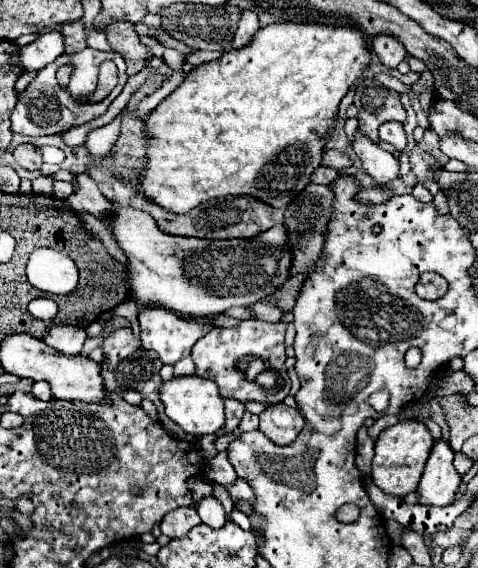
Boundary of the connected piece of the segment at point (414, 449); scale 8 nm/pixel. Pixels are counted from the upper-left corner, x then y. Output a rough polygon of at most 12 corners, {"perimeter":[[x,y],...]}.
{"perimeter":[[418,419],[374,443],[374,483],[394,497],[418,487],[434,439]]}

